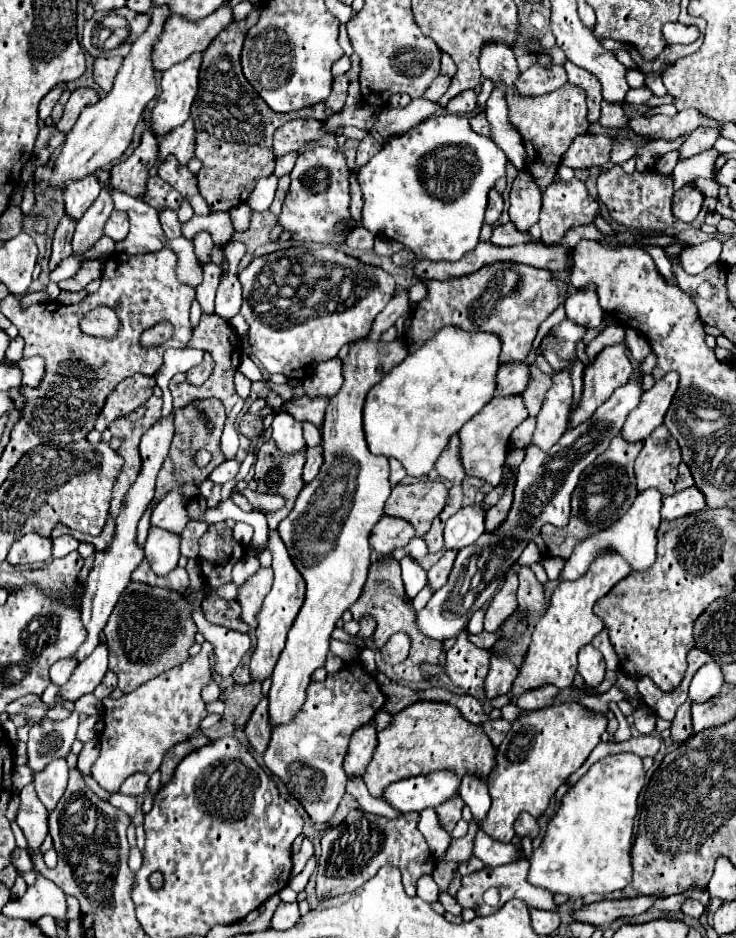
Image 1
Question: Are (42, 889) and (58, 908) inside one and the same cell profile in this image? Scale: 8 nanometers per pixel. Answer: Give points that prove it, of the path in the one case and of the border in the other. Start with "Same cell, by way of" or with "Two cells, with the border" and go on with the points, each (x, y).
Same cell, by way of (50, 899)

